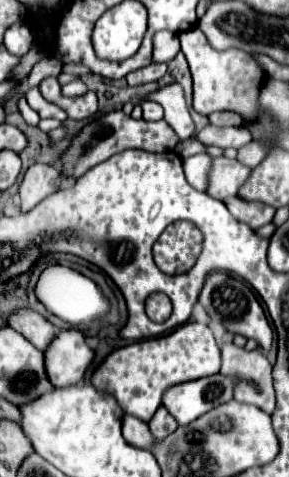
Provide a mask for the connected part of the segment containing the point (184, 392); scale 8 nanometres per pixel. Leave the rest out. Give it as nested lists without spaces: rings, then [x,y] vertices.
[[[215,373],[211,377],[201,377],[171,387],[171,391],[163,395],[163,405],[179,425],[189,425],[207,411],[229,403],[233,399],[235,385],[235,377]]]

